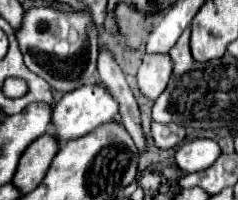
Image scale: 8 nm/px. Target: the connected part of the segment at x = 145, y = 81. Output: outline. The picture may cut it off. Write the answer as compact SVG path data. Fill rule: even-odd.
M144 54L144 60L138 70L140 92L146 98L156 100L164 92L168 80L170 80L172 68L174 68L174 64L170 62L168 54Z

